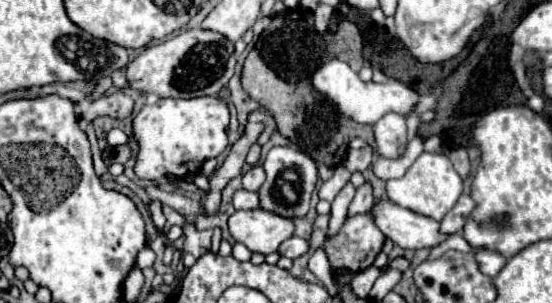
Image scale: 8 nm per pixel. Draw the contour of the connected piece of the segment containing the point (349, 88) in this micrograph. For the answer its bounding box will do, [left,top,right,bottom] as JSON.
[311,59,419,125]

